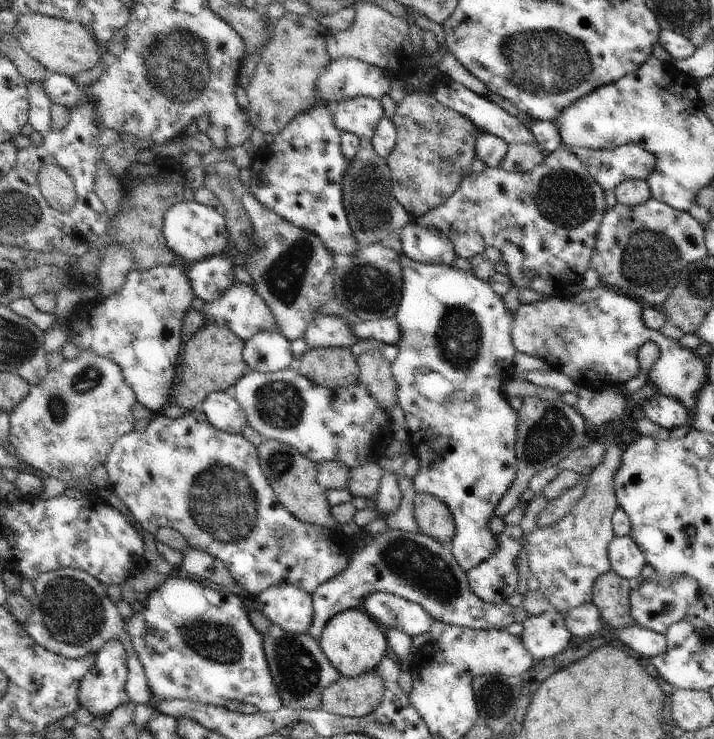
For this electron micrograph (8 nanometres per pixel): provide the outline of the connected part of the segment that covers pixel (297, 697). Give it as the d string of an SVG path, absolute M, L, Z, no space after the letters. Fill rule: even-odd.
M271 624L268 632L262 636L264 652L274 678L274 684L280 694L282 706L291 709L318 710L322 706L322 694L332 686L341 674L330 664L322 652L319 640L314 640L308 633L288 632L280 626Z

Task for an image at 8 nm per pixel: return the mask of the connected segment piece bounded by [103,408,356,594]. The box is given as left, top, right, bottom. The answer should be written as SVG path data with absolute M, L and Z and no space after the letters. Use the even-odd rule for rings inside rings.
M199 408L190 411L184 418L179 420L171 420L164 416L163 413L155 415L144 431L133 430L118 439L103 465L106 472L108 472L108 489L113 491L124 502L144 530L151 532L153 535L162 527L177 530L186 538L189 547L206 550L214 558L222 560L236 584L248 590L250 594L260 594L266 588L277 584L288 584L288 586L295 586L300 590L304 590L306 594L314 594L318 586L322 586L322 584L326 584L326 582L330 582L332 578L338 576L350 564L350 558L356 554L354 544L342 532L304 522L282 505L277 500L274 489L270 486L267 477L260 468L256 447L240 433L227 433L216 428L211 422L208 422L208 418L204 416Z

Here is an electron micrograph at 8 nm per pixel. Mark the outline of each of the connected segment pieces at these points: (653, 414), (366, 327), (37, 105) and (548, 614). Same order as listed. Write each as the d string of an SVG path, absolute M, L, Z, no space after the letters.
M652 396L643 407L646 417L669 431L687 424L689 418L688 410L680 401L669 396Z
M395 317L350 325L350 332L358 338L358 341L378 340L384 344L397 344L402 338L402 332Z
M28 82L29 92L29 119L28 122L42 135L50 131L51 106L53 105L50 96L44 90L43 82Z
M550 607L540 616L531 616L522 623L520 640L537 660L552 657L568 648L573 634L568 630L564 615Z

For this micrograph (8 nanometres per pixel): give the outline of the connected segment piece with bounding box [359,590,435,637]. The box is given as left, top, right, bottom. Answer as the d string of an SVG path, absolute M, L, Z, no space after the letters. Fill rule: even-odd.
M384 590L370 592L359 606L377 623L398 628L411 637L429 632L435 619L419 604Z

